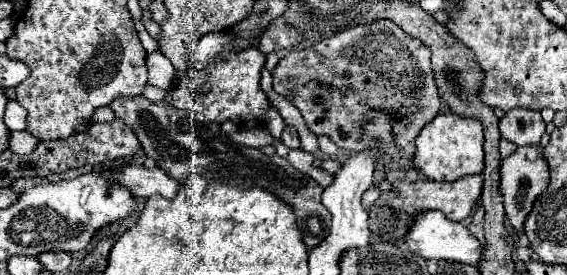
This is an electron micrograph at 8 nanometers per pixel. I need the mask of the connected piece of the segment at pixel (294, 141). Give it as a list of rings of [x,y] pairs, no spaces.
[[[286,125],[284,133],[282,133],[282,143],[284,143],[286,147],[290,147],[290,149],[298,149],[298,147],[300,147],[298,133],[296,133],[296,129],[294,129],[292,125]]]

